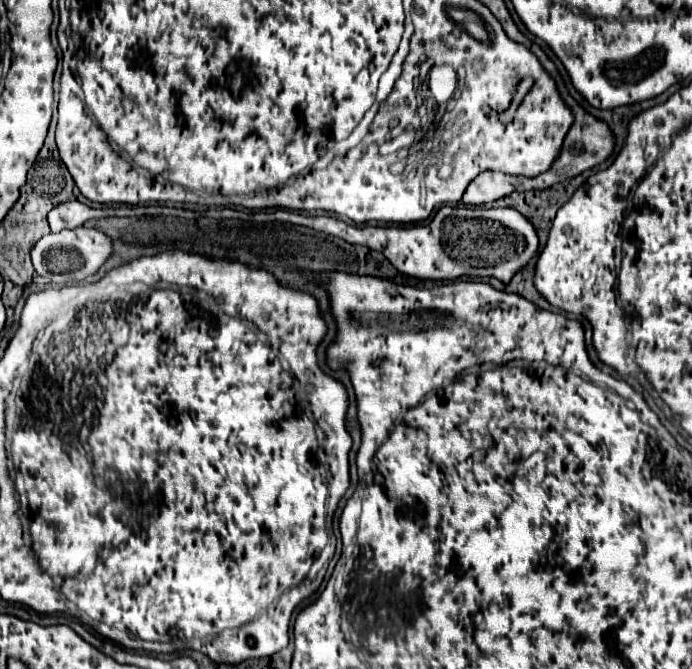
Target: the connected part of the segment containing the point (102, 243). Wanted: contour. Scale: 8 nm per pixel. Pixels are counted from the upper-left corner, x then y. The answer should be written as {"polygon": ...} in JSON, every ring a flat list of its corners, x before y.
{"polygon":[[78,227,72,231,48,233,42,239,38,239,30,249,30,259,38,275,42,275,46,281,64,285,64,283,76,283,94,275,98,267,110,257,110,253,112,253,110,239,102,231]]}

